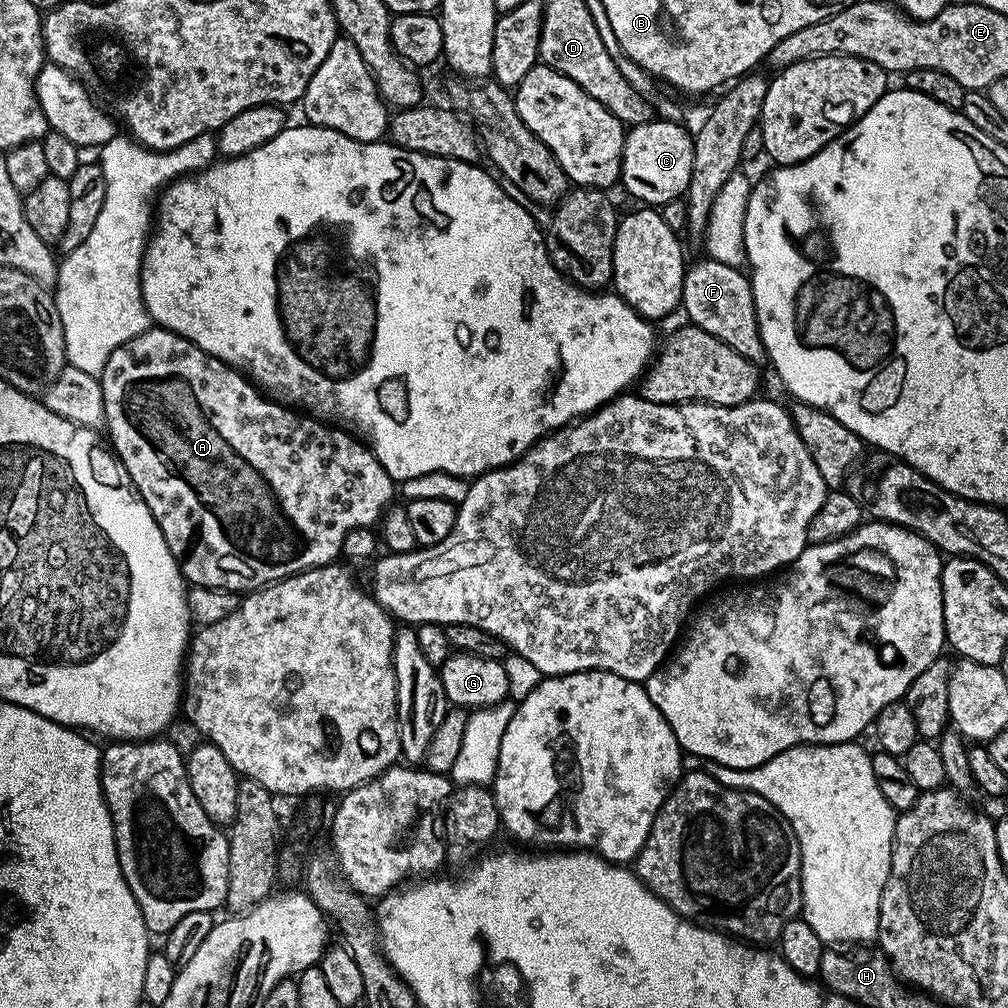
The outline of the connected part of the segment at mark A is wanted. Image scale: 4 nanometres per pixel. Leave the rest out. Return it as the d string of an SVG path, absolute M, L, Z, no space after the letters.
M150 326L142 334L118 346L118 350L110 354L98 379L104 395L104 423L111 451L120 461L120 467L128 471L128 476L132 479L132 487L140 493L150 514L158 522L166 538L166 546L170 546L170 554L174 554L174 558L179 562L180 572L189 585L197 588L221 588L247 594L299 572L331 564L341 555L342 540L346 534L359 528L379 525L386 509L393 503L394 481L377 462L371 448L342 428L329 426L307 414L301 414L299 411L269 400L237 369L229 368L218 358L198 350L198 346L174 334L169 328Z

